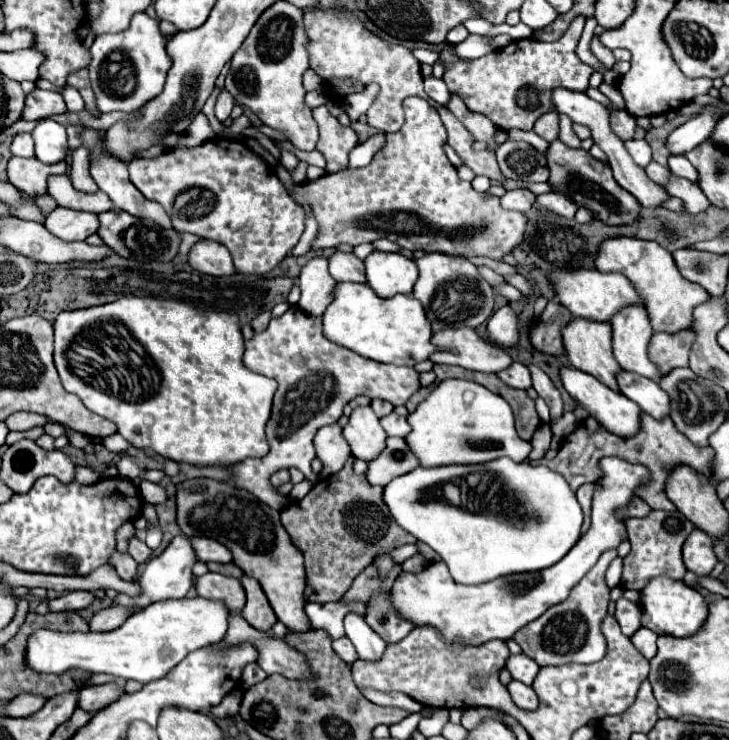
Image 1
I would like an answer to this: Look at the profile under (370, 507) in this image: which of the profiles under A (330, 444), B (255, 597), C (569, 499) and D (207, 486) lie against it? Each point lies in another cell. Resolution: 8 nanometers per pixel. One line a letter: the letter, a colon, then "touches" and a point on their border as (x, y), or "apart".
A: touches (337, 471)
B: apart
C: touches (393, 517)
D: touches (295, 546)

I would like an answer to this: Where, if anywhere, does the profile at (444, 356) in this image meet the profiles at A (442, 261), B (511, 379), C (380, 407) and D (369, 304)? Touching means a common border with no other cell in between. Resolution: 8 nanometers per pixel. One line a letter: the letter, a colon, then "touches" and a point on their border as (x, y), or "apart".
A: touches (455, 328)
B: touches (506, 368)
C: apart
D: touches (432, 345)

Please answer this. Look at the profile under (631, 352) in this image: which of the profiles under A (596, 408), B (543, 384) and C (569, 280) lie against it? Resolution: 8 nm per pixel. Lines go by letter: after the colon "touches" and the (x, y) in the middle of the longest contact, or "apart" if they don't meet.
A: apart
B: apart
C: touches (624, 308)

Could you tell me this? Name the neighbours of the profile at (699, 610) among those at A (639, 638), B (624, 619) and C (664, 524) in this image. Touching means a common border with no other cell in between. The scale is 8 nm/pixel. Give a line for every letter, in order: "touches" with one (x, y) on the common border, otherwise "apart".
A: touches (650, 629)
B: touches (641, 614)
C: touches (658, 576)

